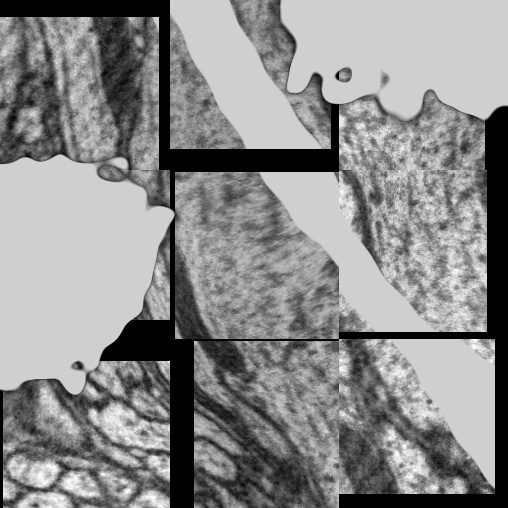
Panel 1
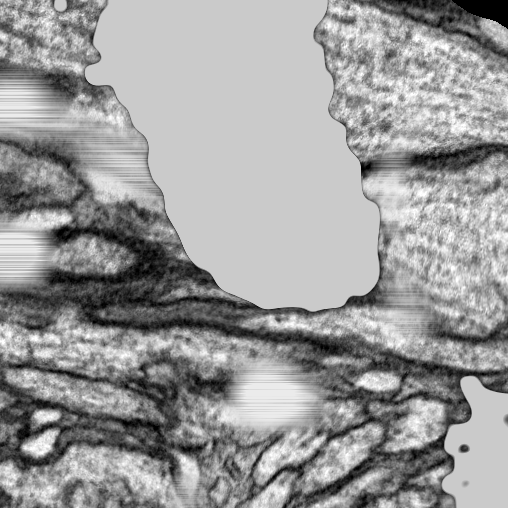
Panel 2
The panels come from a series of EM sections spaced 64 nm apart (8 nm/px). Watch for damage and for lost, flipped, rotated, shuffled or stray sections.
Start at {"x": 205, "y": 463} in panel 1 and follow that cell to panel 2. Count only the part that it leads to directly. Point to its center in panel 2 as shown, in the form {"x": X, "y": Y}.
{"x": 422, "y": 420}

